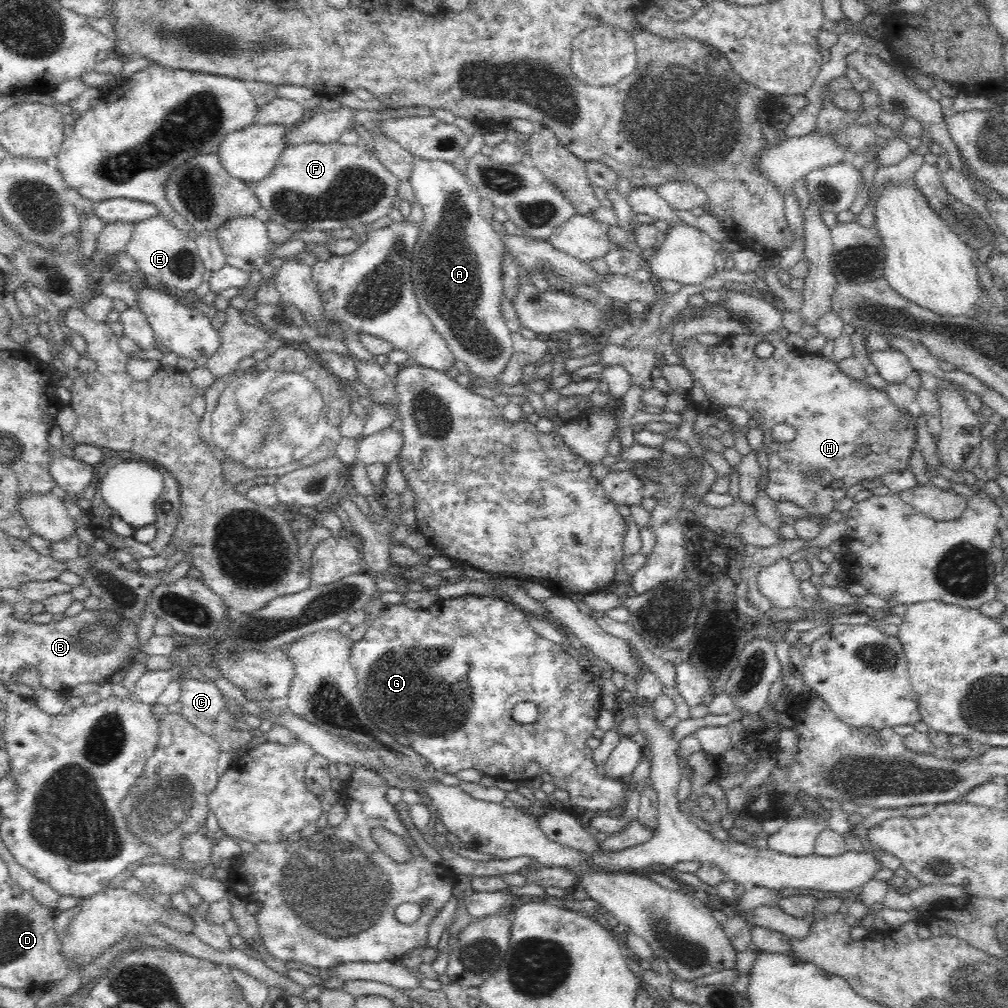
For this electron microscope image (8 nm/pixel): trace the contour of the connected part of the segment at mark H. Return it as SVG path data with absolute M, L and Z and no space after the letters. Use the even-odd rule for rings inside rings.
M772 332L769 335L745 335L745 334L731 334L730 337L723 337L722 340L718 340L713 346L705 346L698 340L697 337L692 337L687 340L687 345L682 347L678 352L680 356L681 365L690 371L692 378L694 379L692 388L687 392L688 404L691 404L698 413L713 413L715 415L724 411L727 406L740 406L744 408L750 415L750 419L756 420L760 431L764 433L764 444L762 447L763 451L763 462L764 462L764 482L763 488L767 493L767 496L774 502L793 502L794 504L804 509L803 518L827 518L828 515L835 511L835 507L840 503L841 500L847 497L846 493L849 488L854 485L860 484L863 480L874 480L877 477L882 477L884 474L901 472L910 468L910 454L914 448L917 447L917 416L916 413L910 413L907 417L904 413L892 403L892 399L888 396L886 391L872 388L865 380L854 380L849 376L846 376L844 372L838 368L836 362L832 359L827 359L819 354L795 354L793 351L788 350L786 342L784 341L784 333ZM760 340L768 340L774 346L774 352L769 359L760 359L754 353L754 348ZM776 424L788 424L795 429L796 440L793 445L779 445L774 443L772 439L772 428ZM859 449L868 449L870 453L866 458L859 458L857 451ZM836 480L842 480L844 482L844 488L832 488L832 482Z

